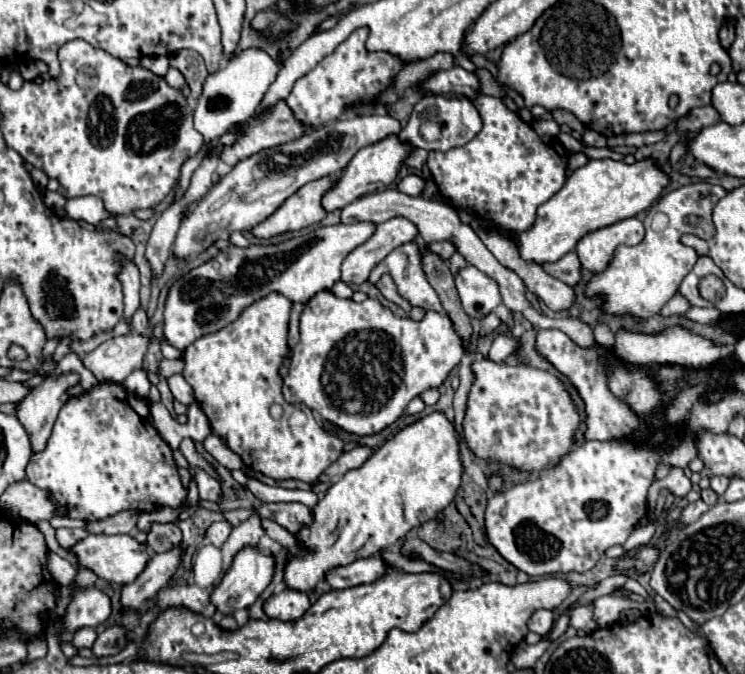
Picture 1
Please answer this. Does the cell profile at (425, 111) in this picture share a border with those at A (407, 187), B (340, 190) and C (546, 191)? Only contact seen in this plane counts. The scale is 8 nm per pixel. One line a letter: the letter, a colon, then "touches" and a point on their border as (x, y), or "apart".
A: apart
B: touches (405, 141)
C: touches (471, 138)

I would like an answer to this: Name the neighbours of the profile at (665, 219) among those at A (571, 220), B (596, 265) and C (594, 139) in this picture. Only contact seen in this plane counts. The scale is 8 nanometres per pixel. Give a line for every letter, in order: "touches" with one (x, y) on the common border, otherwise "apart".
A: touches (654, 203)
B: touches (624, 244)
C: apart

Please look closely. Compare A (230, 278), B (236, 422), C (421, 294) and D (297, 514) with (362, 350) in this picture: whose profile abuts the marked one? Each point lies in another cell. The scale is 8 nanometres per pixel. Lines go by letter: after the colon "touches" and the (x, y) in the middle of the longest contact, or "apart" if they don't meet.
A: touches (317, 294)
B: touches (282, 393)
C: touches (434, 310)
D: apart

